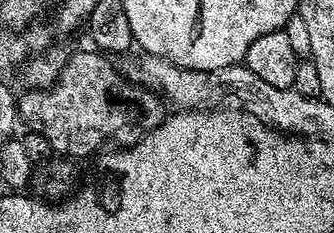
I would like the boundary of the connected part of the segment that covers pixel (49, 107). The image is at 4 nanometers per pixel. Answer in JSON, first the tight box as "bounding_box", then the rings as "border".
{"bounding_box":[17,50,139,158],"border":[[[97,50],[74,52],[65,57],[58,80],[50,88],[32,88],[17,97],[18,115],[29,131],[42,134],[51,143],[53,151],[62,158],[79,158],[101,153],[110,140],[110,127],[114,124],[114,136],[127,145],[138,143],[139,133],[130,132],[130,124],[122,120],[122,80],[109,64],[107,57]]]}

